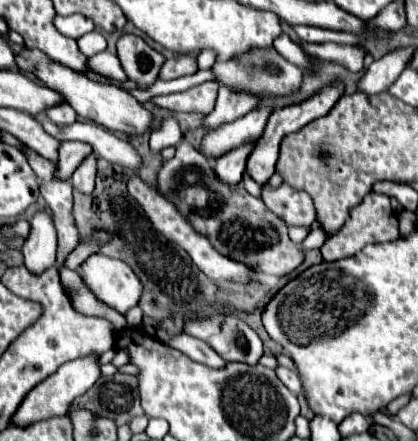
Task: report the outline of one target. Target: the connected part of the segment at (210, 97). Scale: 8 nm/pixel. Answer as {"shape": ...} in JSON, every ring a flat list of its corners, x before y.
{"shape":[[210,83,210,85,196,85,182,93,158,95,152,101,170,111,198,111,208,115,214,109,216,95,218,95,218,83]]}

